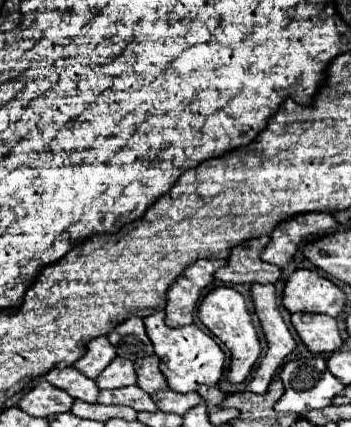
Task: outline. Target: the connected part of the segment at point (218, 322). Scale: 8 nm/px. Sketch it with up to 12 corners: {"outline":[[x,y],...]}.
{"outline":[[232,287],[204,297],[198,317],[230,349],[242,383],[262,353],[246,299]]}

